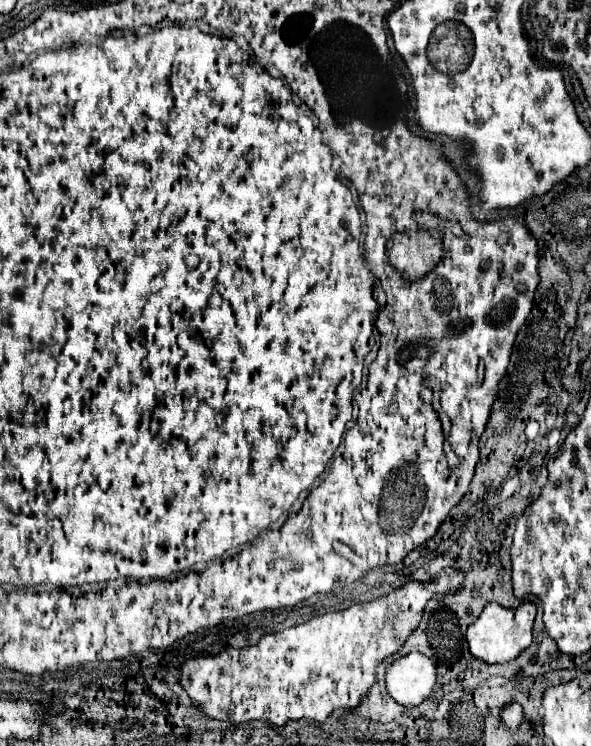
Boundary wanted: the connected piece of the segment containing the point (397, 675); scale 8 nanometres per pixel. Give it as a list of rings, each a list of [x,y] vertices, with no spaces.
[[[411,652],[385,670],[385,686],[389,696],[401,706],[421,704],[435,686],[435,664],[419,652]]]

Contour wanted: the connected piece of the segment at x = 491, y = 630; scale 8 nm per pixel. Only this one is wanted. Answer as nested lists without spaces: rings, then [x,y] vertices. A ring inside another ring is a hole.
[[[531,602],[519,608],[505,608],[499,604],[487,604],[481,616],[467,628],[467,644],[477,660],[487,664],[505,664],[517,658],[531,644],[531,630],[535,620],[535,606]]]

